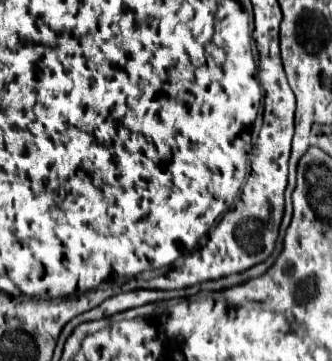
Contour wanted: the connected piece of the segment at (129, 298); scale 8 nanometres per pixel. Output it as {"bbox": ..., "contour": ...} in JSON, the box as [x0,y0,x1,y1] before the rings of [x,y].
{"bbox":[70,289,188,325],"contour":[[[136,289],[136,291],[128,291],[128,293],[120,293],[116,297],[106,299],[104,303],[100,303],[98,307],[86,311],[84,315],[78,315],[70,325],[78,325],[84,321],[92,321],[92,319],[102,319],[102,317],[110,317],[118,311],[130,309],[130,307],[140,307],[152,301],[162,301],[162,299],[172,299],[172,297],[184,297],[188,295],[186,289],[182,291],[150,291],[150,289]]]}

